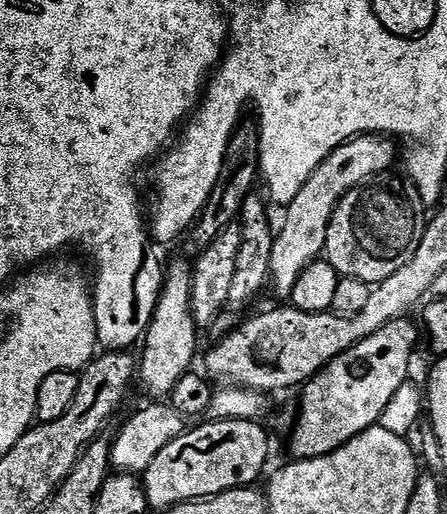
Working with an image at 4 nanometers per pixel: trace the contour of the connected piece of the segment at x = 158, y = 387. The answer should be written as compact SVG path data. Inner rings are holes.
M168 264L161 284L161 296L155 305L155 313L145 330L143 344L145 348L139 355L139 383L145 386L145 391L154 400L164 400L175 389L175 381L183 377L194 366L193 358L197 355L197 334L199 328L193 322L191 309L191 285L193 272L190 264Z

